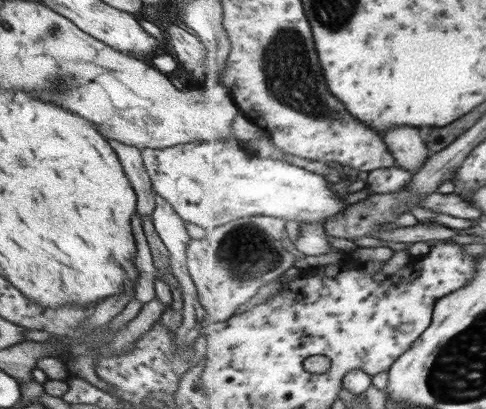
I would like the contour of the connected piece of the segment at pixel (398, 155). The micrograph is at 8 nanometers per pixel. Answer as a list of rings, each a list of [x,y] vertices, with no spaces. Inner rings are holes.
[[[403,126],[390,128],[382,133],[388,148],[396,160],[396,165],[407,171],[417,172],[431,158],[432,152],[421,138],[419,128]]]

